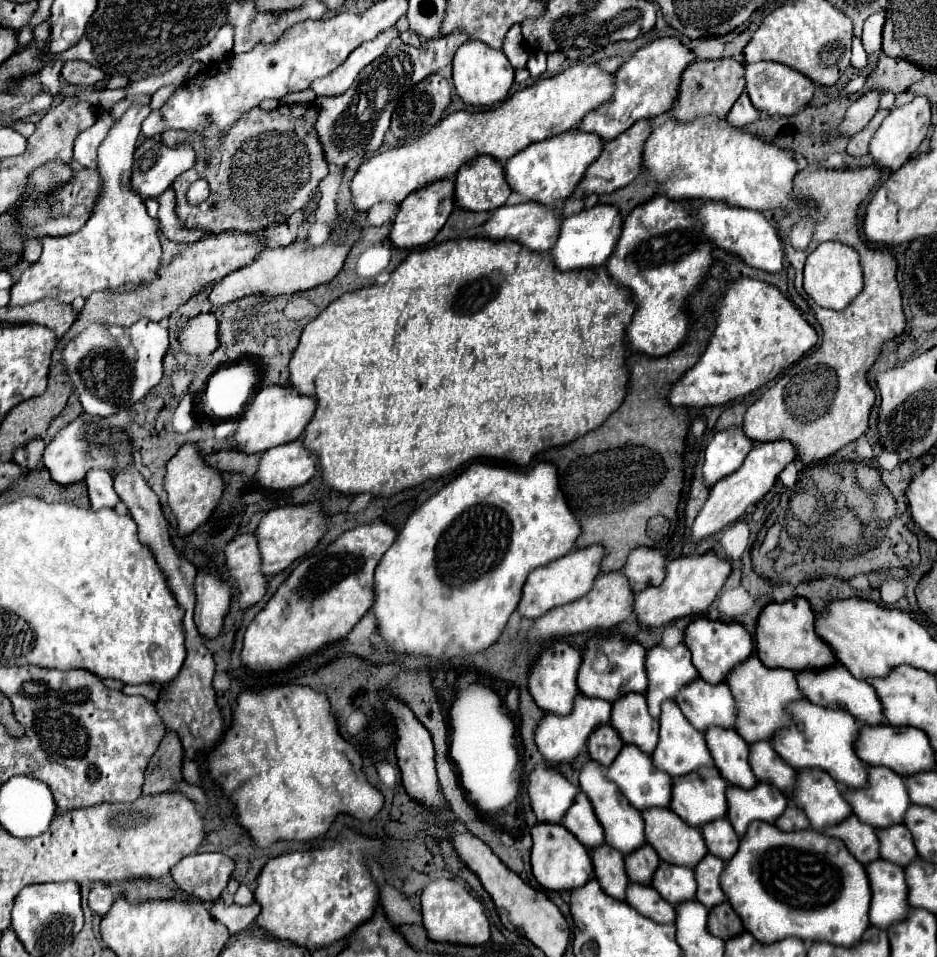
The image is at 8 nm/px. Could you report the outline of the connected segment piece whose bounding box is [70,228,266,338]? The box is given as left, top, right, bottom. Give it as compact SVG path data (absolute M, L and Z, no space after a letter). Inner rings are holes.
M260 228L254 232L224 230L220 234L204 236L194 244L188 244L168 266L162 266L150 284L140 284L138 288L124 290L124 292L112 292L112 290L94 292L86 300L82 312L78 314L80 318L76 320L76 332L70 338L74 338L80 330L84 330L92 322L130 326L140 318L150 318L152 322L160 322L162 318L168 318L178 306L186 304L194 294L198 294L208 284L216 284L236 268L244 268L252 264L258 252L266 248L264 232L266 228Z

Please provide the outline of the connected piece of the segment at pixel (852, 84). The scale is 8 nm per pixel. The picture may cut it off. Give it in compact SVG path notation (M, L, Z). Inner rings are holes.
M856 76L856 78L852 78L848 84L846 84L846 88L840 92L840 96L842 98L846 98L846 96L850 96L850 94L856 94L856 92L860 92L862 88L864 88L864 84L866 84L866 76Z

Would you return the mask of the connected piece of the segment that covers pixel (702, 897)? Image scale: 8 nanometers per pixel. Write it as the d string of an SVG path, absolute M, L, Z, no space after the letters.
M706 854L706 858L694 868L696 882L698 882L696 900L704 904L708 910L726 900L722 886L720 886L722 872L724 872L724 862L712 854Z

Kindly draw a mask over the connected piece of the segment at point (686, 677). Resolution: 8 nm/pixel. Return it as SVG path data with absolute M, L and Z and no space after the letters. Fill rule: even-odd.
M686 644L674 648L654 646L646 656L646 672L650 690L646 692L650 716L660 718L662 702L676 700L678 692L698 678L698 670L690 660Z

